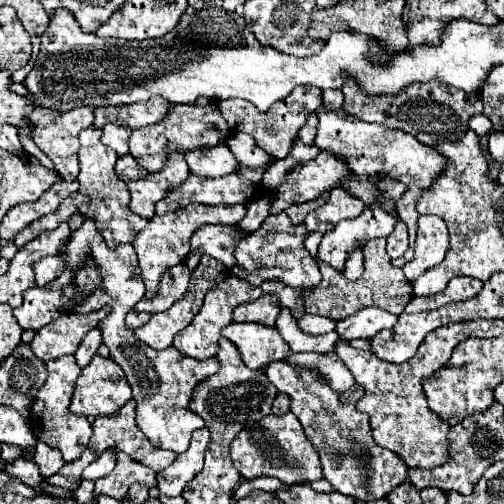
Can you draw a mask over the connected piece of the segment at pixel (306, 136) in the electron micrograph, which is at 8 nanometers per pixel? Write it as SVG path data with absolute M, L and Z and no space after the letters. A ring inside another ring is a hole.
M311 114L309 122L303 126L303 130L299 132L299 140L305 142L305 144L313 144L313 138L315 138L315 130L317 130L317 118L315 114Z

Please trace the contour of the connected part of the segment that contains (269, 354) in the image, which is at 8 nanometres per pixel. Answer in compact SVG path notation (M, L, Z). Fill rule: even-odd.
M231 322L221 334L239 348L243 364L251 370L259 370L273 360L283 360L291 352L281 334L275 328L263 324Z

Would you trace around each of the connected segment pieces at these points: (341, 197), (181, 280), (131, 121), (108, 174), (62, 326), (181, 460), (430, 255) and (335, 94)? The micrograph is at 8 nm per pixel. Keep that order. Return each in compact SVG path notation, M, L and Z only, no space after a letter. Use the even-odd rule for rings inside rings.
M337 186L329 192L327 204L323 204L317 210L313 210L311 214L307 214L305 226L309 228L309 232L327 234L333 230L333 226L339 220L361 216L363 208L365 208L363 202L359 202L357 198L349 198L349 194L343 194L343 190L339 190L339 186Z
M181 262L179 266L171 266L169 270L163 272L163 278L159 282L159 288L153 298L141 298L135 306L137 312L161 312L171 308L185 292L187 292L187 282L189 282L189 268Z
M155 96L145 102L125 104L125 106L109 106L109 108L95 108L95 128L103 128L105 124L113 122L119 126L129 128L141 128L149 124L157 124L165 118L169 108L169 102Z
M95 144L89 148L81 148L79 150L79 162L81 162L81 172L77 176L79 180L79 192L87 194L91 198L89 204L83 204L83 208L79 208L79 212L91 220L95 220L97 230L101 232L105 244L109 248L117 248L123 242L133 242L135 234L141 232L147 226L147 218L141 218L137 214L133 214L127 206L129 200L129 190L127 184L121 182L115 176L115 162L117 162L117 154L115 150L111 150L105 144Z
M107 308L89 312L89 314L63 314L55 322L49 322L35 334L33 338L33 354L43 360L45 364L49 360L57 360L65 354L75 354L79 342L83 336L97 326L107 316Z
M207 428L197 430L191 438L189 450L179 454L169 468L157 474L157 488L161 494L181 496L181 490L185 488L185 484L191 478L195 478L195 474L199 474L199 470L203 468L203 454L207 450L207 444L209 444Z
M420 215L415 256L403 266L403 274L413 282L425 270L443 262L449 250L449 231L442 218L435 215Z
M325 90L323 92L323 104L327 110L339 110L343 106L343 92L341 90Z

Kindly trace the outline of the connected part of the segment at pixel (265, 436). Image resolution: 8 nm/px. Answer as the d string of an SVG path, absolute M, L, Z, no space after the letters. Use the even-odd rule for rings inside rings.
M291 412L283 416L269 414L261 422L243 428L231 444L231 458L239 474L247 480L259 476L273 476L285 484L311 484L323 478L319 452L305 436L303 426Z

